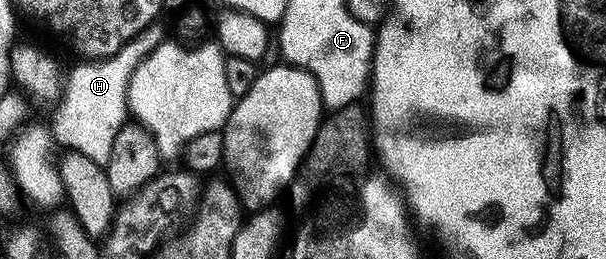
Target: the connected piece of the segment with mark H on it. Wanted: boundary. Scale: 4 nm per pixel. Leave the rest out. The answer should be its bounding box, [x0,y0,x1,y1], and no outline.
[49,21,166,167]

